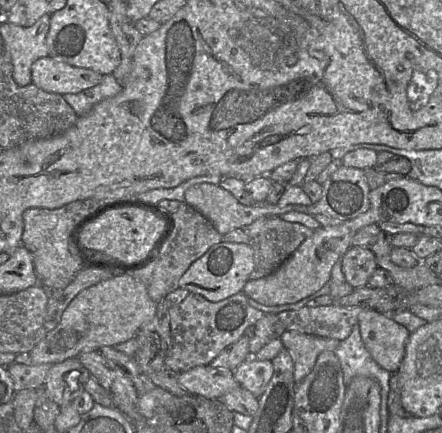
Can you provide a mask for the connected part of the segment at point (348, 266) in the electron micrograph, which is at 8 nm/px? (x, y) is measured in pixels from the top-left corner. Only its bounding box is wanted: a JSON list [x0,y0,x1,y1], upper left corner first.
[341,246,378,288]

